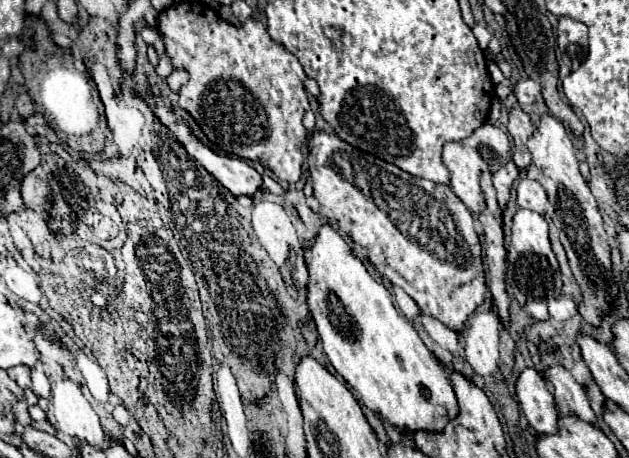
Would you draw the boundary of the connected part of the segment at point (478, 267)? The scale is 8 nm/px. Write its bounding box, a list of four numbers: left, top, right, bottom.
[308,133,488,331]

